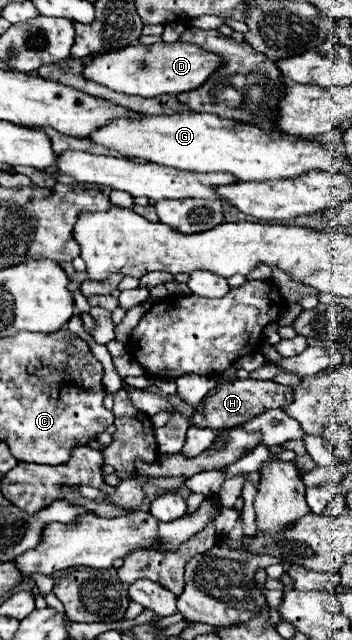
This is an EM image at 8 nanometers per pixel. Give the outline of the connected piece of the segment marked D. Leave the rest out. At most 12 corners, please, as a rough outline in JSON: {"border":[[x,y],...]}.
{"border":[[189,43],[95,53],[83,77],[157,97],[197,89],[221,59]]}

